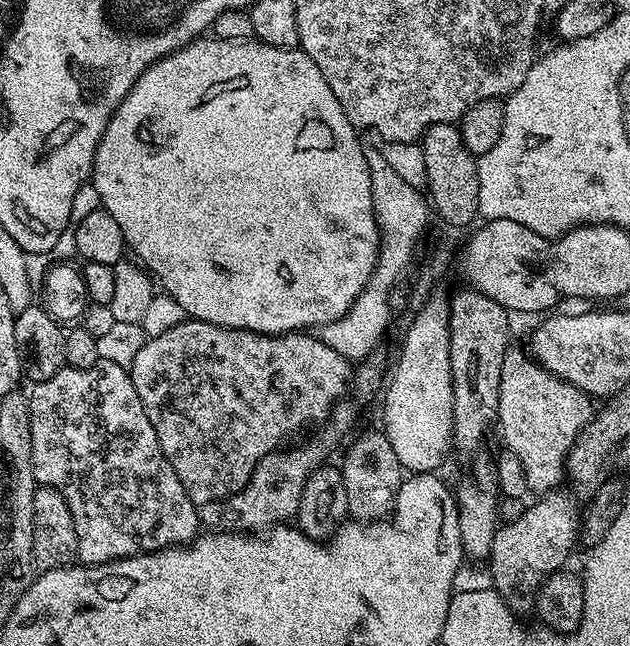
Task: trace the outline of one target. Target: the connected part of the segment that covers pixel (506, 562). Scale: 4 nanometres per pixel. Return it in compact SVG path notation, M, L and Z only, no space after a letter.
M553 490L543 493L536 501L529 503L522 514L522 518L514 522L497 527L494 534L494 542L490 546L490 554L486 561L488 572L492 575L491 587L503 600L508 601L509 608L517 614L531 609L534 604L533 597L544 585L544 579L561 571L572 552L572 547L578 544L578 533L582 523L581 505L576 505L576 500L565 490Z

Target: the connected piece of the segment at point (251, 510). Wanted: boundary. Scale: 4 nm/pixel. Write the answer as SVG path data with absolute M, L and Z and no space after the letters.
M337 402L328 413L328 419L323 421L320 433L316 436L316 444L304 444L301 448L292 448L289 452L285 450L277 450L271 452L266 458L262 458L258 462L258 466L254 470L254 474L250 478L250 482L241 492L235 492L233 496L228 497L223 502L215 504L199 505L201 525L208 530L219 530L223 533L234 532L237 534L260 534L265 530L271 530L277 526L283 525L285 522L291 521L298 510L298 502L302 502L302 486L306 486L308 475L317 466L325 463L329 459L328 456L332 452L332 447L347 434L352 424L356 420L356 408L352 404L344 404L345 402Z

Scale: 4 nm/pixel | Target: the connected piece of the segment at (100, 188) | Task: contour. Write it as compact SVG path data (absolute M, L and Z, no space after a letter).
M249 38L250 40L208 39L191 40L185 48L179 48L177 52L163 56L161 60L154 62L144 71L138 78L138 82L134 82L130 94L126 94L126 98L120 103L118 110L114 110L114 114L102 134L100 145L96 147L96 158L92 163L92 175L90 177L91 187L96 187L96 196L100 199L99 207L108 212L110 218L114 218L114 222L118 222L118 226L124 235L127 251L131 255L133 252L137 257L132 256L155 277L159 287L164 287L161 289L167 295L172 296L174 302L178 302L178 306L182 306L185 317L210 322L214 326L222 326L223 328L241 328L251 332L261 332L267 336L282 336L286 332L319 329L321 326L334 322L348 313L350 306L358 298L358 294L362 294L362 290L368 284L373 270L376 269L376 259L380 257L380 231L376 225L376 215L372 205L370 170L366 166L366 154L362 154L361 133L353 128L350 118L346 118L338 98L334 98L334 90L330 90L330 82L326 82L326 78L322 78L322 70L318 70L318 66L314 66L314 62L307 54L301 52L299 47L275 48L272 45L264 44L257 38Z

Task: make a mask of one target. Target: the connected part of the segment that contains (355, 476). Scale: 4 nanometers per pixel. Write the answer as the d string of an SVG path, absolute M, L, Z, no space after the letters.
M383 431L364 432L348 448L348 453L344 456L344 464L339 465L342 478L346 482L346 494L348 495L348 515L356 522L375 522L385 519L391 513L396 495L401 484L406 479L404 467L398 462L398 457L394 454L394 449L390 447L390 438L386 438Z

